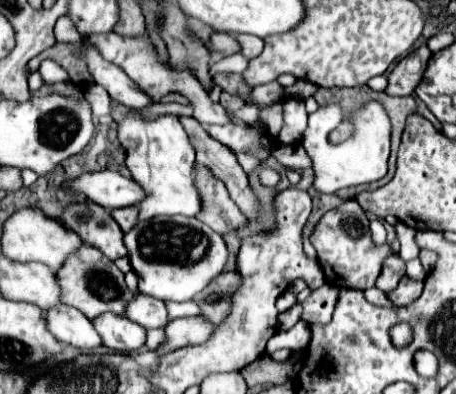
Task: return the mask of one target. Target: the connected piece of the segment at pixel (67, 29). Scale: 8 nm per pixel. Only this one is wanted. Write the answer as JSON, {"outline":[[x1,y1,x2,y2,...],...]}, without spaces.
{"outline":[[59,17,59,21,55,23,55,39,61,43,75,43,81,39,81,35,77,35,73,23,69,17]]}

